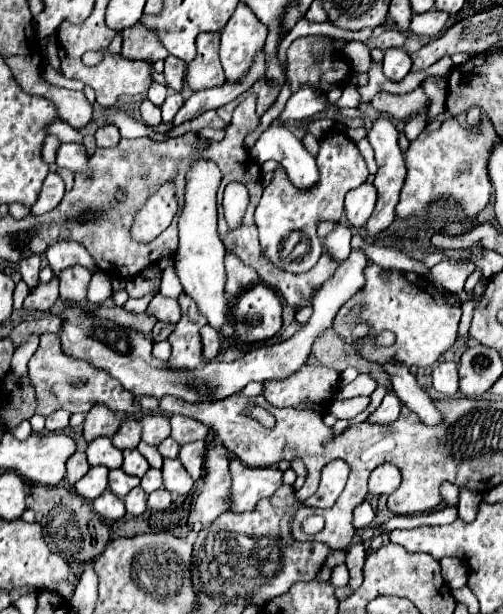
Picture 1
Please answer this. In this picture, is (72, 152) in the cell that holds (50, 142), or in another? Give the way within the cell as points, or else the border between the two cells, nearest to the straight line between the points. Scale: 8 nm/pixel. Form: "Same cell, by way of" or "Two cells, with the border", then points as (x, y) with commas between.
Two cells, with the border (55, 163), (56, 151), (57, 148), (60, 146), (61, 142)

